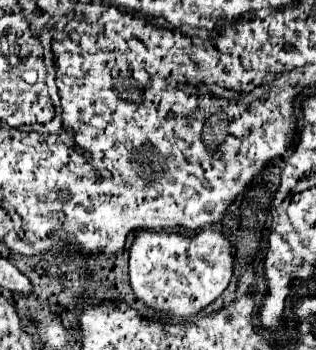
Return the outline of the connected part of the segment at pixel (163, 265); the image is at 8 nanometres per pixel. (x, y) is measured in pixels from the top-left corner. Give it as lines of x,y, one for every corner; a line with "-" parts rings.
203,228
193,236
141,230
129,248
129,276
139,300
177,318
193,316
217,300
233,276
233,248
223,232

